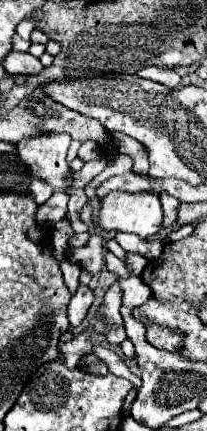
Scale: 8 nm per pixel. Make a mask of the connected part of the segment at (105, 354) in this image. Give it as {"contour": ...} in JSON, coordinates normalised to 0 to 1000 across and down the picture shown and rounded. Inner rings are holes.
{"contour":[[[459,800],[459,805],[449,805],[449,824],[517,847],[527,865],[546,865],[546,870],[565,870],[565,875],[594,875],[594,879],[623,879],[652,903],[681,898],[681,879],[623,861],[623,852],[594,842],[594,833],[585,833],[565,819],[546,819],[546,814],[517,810],[517,805]]]}

